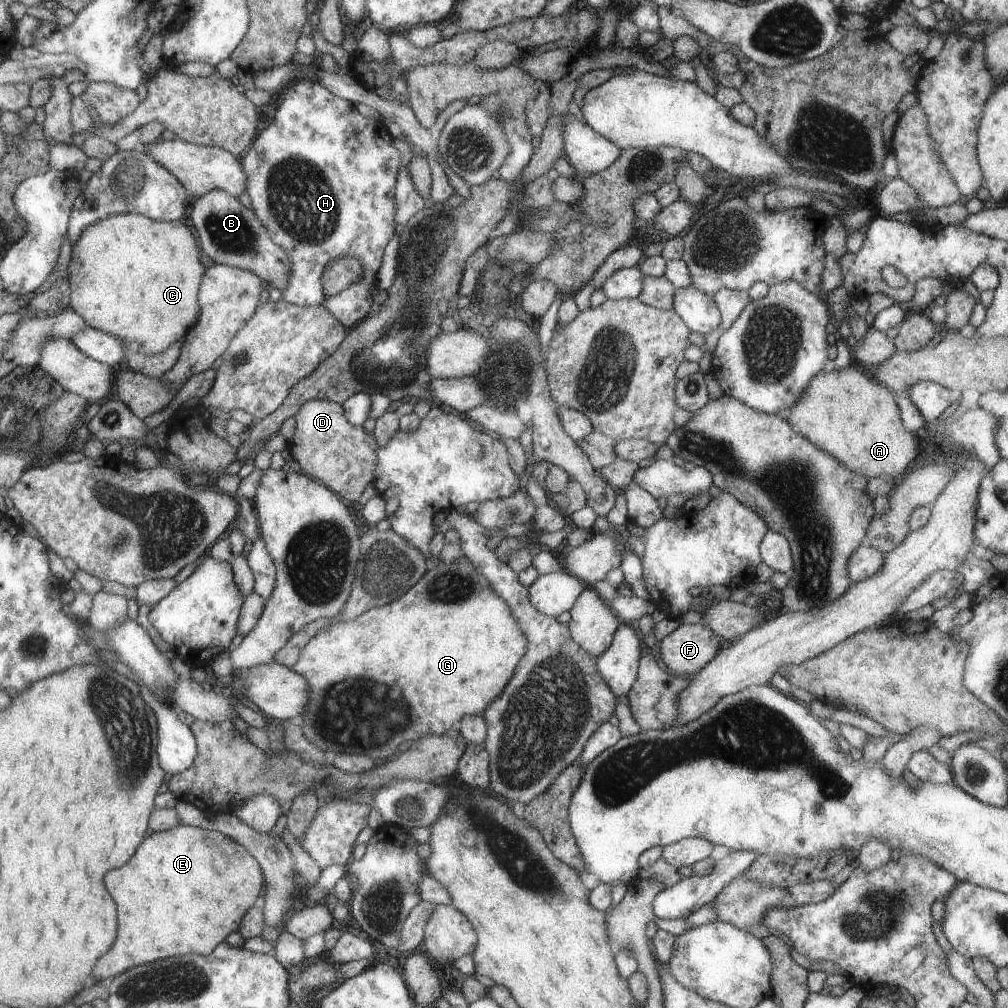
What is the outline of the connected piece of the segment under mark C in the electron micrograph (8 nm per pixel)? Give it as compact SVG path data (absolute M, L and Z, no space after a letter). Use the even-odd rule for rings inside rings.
M112 214L86 226L80 239L74 242L68 277L70 305L80 313L86 324L95 330L121 337L130 348L130 354L162 355L166 348L183 341L200 319L198 286L204 279L200 264L200 242L192 236L180 220L151 220L140 214Z

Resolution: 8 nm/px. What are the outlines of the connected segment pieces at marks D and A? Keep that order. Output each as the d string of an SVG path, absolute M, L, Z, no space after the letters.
M310 400L297 415L294 438L288 443L288 450L293 459L298 462L302 473L314 480L320 480L328 485L338 496L354 502L359 502L364 488L376 479L377 438L372 438L362 427L348 420L343 404L330 400Z
M854 363L844 370L829 369L814 376L813 382L805 390L805 395L788 410L788 422L800 436L808 438L831 457L836 457L850 472L858 473L868 481L878 476L892 476L894 480L898 480L908 464L918 456L918 442L914 438L916 434L910 434L905 428L901 412L898 412L899 407L894 400L894 394L886 386L880 386L878 382L868 378Z

